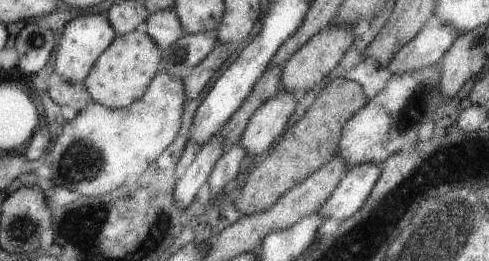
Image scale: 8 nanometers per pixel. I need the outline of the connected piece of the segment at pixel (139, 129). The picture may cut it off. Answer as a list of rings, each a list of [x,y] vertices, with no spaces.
[[[218,43],[183,77],[174,78],[158,71],[144,89],[144,94],[128,106],[111,109],[90,100],[74,118],[65,122],[60,134],[47,148],[44,155],[51,168],[50,180],[69,191],[89,197],[109,193],[122,186],[126,179],[132,180],[142,174],[178,134],[186,100],[200,94],[200,90],[234,52],[235,46]]]

